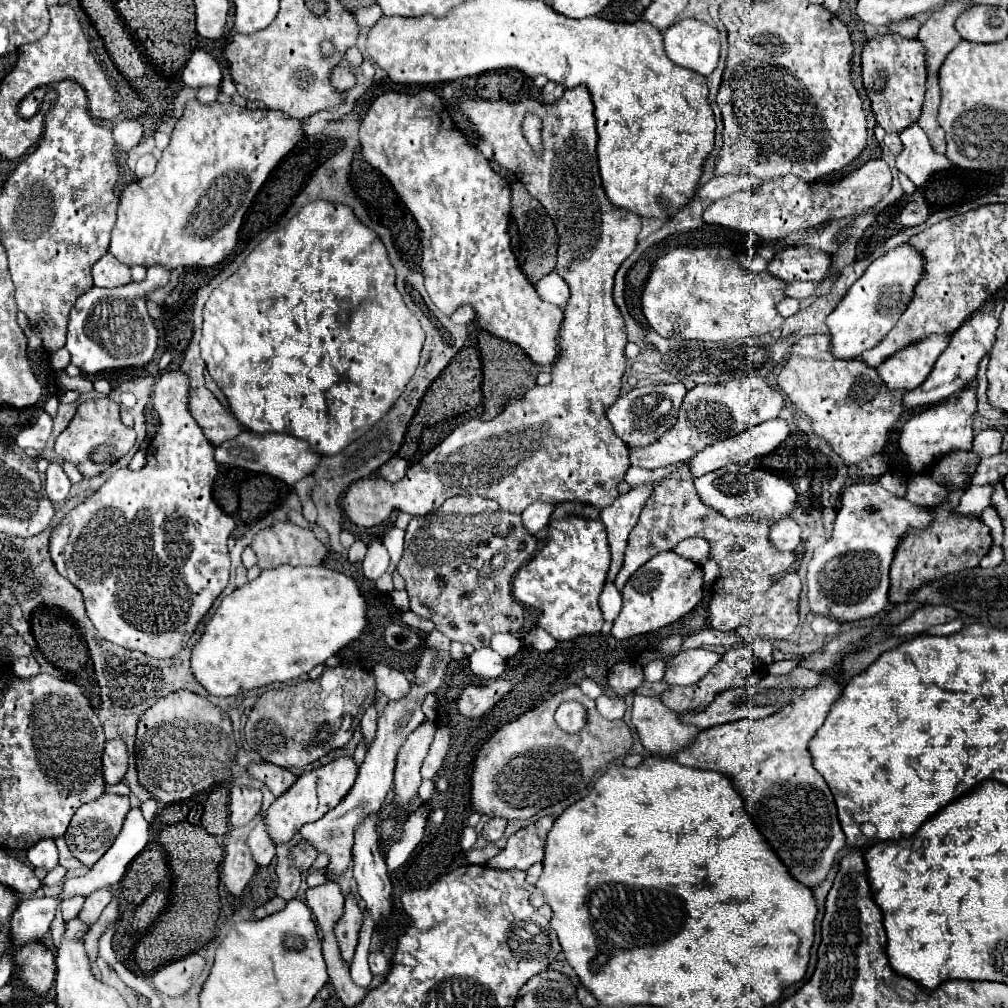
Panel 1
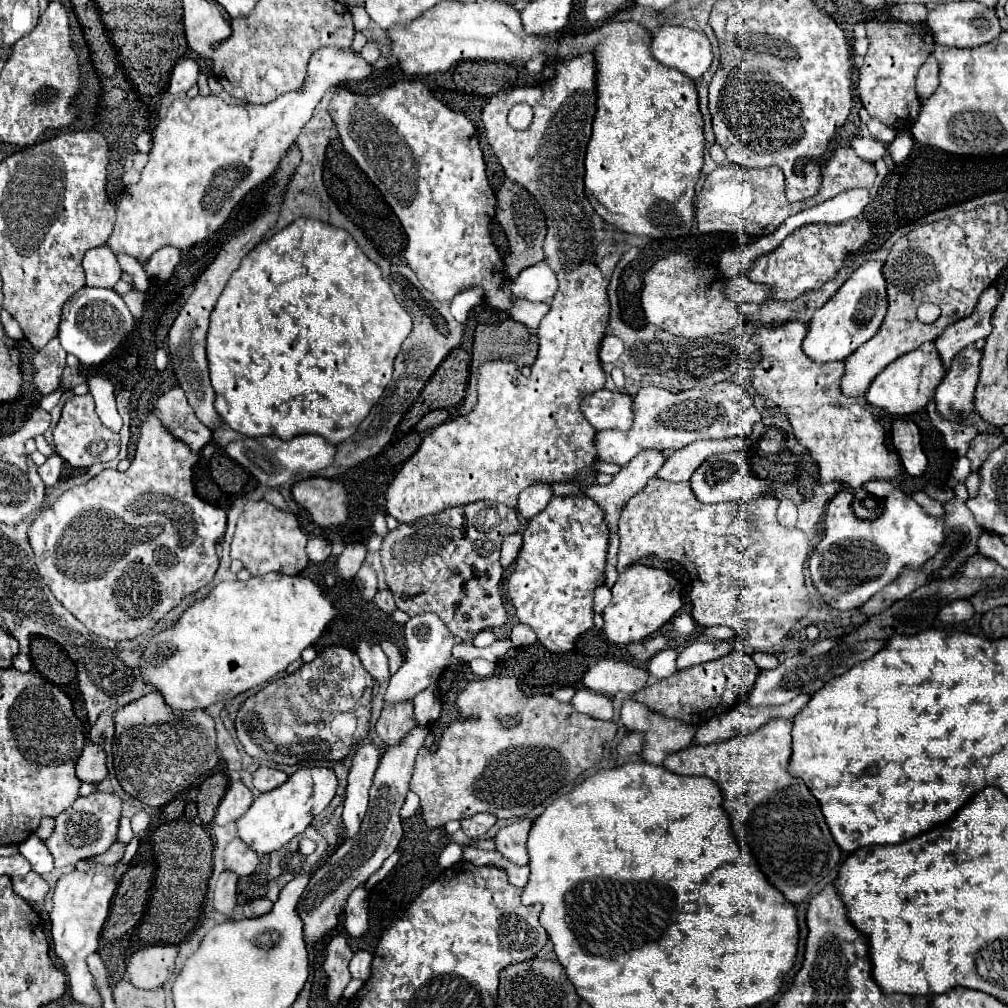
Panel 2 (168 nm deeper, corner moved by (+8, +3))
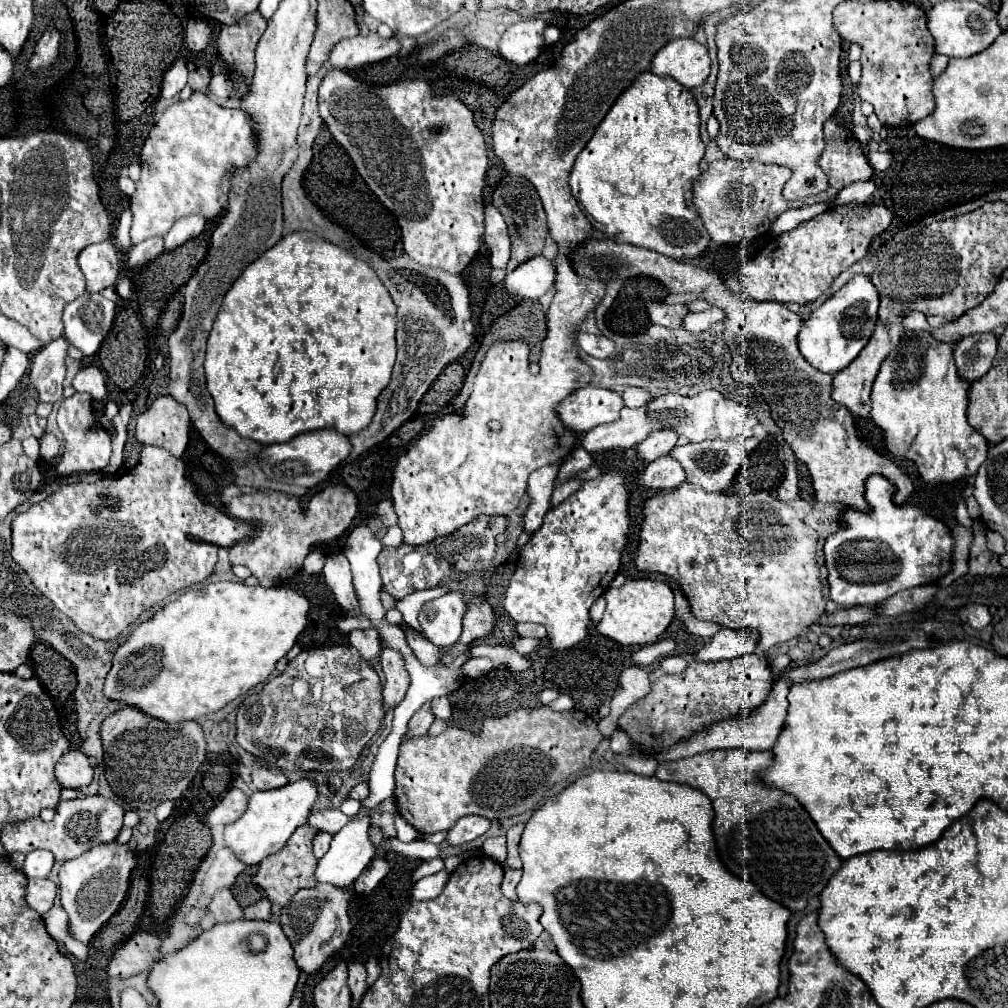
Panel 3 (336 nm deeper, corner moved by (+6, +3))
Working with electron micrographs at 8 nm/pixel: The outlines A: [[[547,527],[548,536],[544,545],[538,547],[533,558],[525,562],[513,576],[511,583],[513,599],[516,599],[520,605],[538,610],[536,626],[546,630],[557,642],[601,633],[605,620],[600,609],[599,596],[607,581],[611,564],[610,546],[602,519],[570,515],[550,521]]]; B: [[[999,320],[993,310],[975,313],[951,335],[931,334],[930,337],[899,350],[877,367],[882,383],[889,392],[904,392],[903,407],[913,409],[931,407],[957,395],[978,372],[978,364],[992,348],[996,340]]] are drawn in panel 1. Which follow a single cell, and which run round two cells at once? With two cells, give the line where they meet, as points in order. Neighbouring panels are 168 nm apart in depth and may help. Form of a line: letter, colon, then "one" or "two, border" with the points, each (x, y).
A: one
B: two, border (951, 335), (948, 344), (934, 362), (927, 377), (914, 389), (904, 393)

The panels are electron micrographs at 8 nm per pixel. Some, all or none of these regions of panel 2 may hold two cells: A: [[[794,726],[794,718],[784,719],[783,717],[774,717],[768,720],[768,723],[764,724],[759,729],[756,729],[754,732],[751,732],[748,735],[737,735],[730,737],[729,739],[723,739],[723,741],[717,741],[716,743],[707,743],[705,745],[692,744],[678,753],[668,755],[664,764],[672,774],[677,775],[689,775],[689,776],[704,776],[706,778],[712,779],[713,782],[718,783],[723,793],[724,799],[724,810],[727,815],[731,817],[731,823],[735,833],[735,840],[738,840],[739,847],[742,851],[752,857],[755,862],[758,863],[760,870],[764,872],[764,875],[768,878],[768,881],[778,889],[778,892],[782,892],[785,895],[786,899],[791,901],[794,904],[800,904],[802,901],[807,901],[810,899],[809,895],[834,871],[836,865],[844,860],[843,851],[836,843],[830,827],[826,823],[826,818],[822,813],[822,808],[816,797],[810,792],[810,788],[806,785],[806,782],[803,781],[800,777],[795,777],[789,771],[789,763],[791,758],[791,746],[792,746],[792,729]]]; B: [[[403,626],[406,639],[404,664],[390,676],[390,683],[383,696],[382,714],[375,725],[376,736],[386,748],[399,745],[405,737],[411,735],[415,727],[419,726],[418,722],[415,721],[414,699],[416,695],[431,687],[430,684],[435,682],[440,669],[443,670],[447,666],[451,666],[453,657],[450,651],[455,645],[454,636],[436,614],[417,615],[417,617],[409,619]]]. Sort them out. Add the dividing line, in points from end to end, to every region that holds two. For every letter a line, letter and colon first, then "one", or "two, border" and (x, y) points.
A: one
B: two, border (412, 702), (401, 701), (395, 705), (384, 706)

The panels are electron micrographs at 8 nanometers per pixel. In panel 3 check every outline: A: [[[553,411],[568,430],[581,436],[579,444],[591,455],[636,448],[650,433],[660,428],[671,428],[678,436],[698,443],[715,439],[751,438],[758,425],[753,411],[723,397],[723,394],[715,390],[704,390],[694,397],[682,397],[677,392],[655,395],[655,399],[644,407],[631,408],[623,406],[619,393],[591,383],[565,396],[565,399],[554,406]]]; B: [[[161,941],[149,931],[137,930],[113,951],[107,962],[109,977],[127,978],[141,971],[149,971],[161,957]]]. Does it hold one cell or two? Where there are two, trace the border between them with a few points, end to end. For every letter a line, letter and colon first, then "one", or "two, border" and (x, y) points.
A: two, border (623, 406), (615, 420), (597, 424), (580, 435)
B: one

